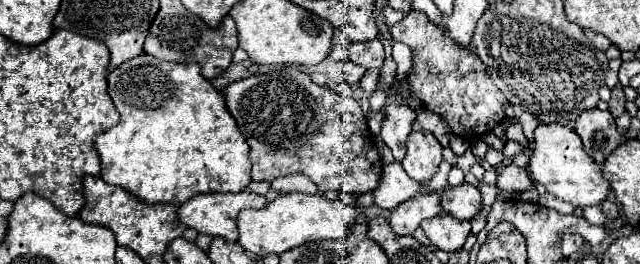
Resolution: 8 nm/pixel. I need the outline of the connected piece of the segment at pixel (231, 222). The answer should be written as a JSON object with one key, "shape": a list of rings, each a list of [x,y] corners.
{"shape":[[[249,190],[239,194],[199,194],[179,208],[179,218],[199,234],[237,240],[237,216],[245,208],[265,208],[265,196]]]}

